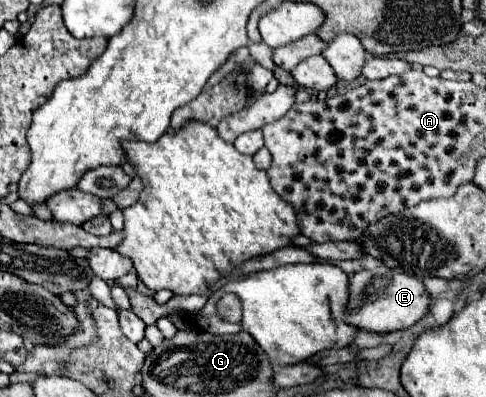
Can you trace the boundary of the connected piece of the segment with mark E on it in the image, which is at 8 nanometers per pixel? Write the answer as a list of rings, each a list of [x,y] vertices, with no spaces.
[[[389,266],[375,270],[361,270],[349,278],[351,294],[347,304],[347,322],[369,332],[395,332],[413,326],[429,312],[431,294],[425,284],[415,276],[405,276],[405,272],[393,272]]]

